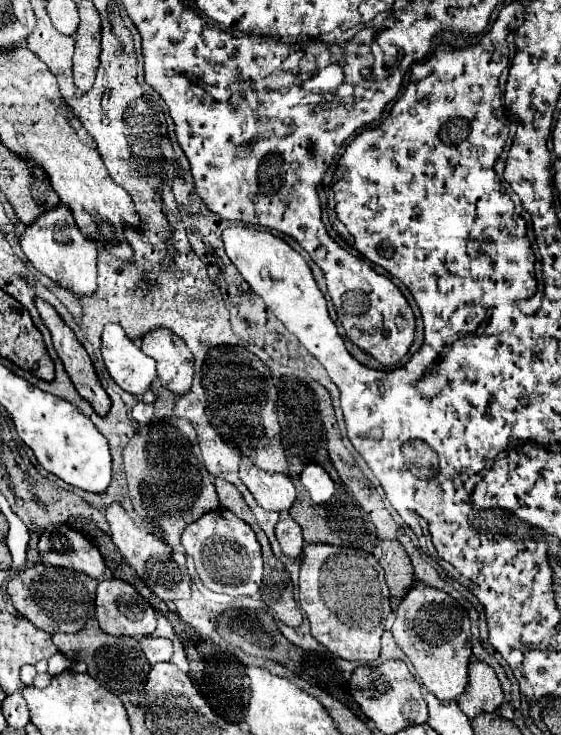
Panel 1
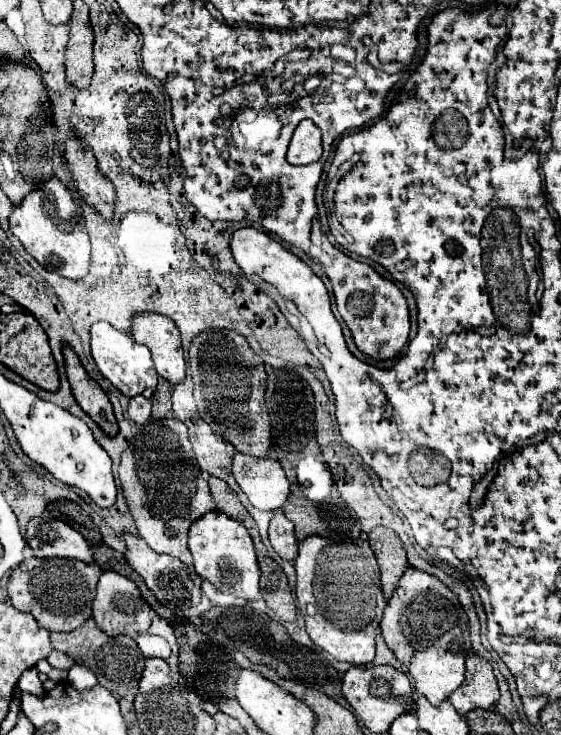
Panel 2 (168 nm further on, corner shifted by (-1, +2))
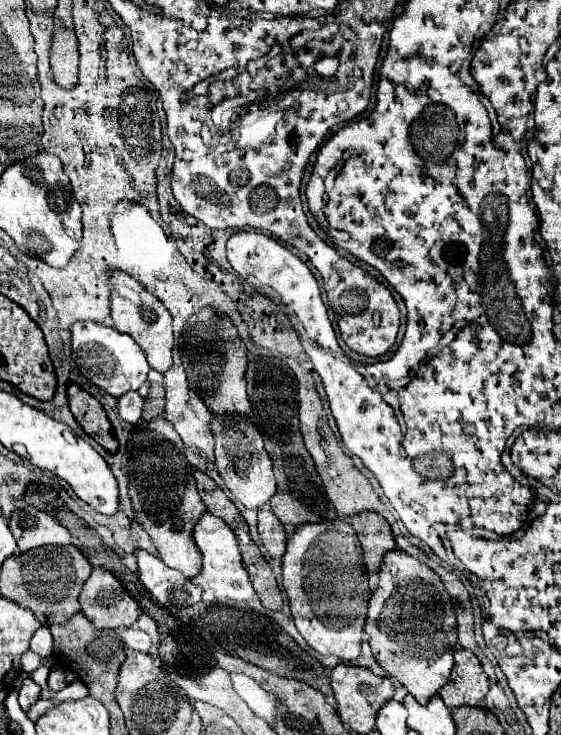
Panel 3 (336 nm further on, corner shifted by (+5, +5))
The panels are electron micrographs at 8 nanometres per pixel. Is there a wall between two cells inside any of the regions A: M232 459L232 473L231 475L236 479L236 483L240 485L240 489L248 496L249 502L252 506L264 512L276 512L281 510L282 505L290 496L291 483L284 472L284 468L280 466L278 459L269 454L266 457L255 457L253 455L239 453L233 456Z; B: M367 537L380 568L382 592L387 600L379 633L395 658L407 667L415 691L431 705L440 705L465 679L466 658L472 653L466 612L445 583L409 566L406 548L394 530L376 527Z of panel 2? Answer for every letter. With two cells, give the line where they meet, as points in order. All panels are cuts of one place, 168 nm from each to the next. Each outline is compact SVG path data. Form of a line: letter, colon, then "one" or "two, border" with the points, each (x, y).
A: one
B: two, border (409, 566), (401, 575), (388, 600)

